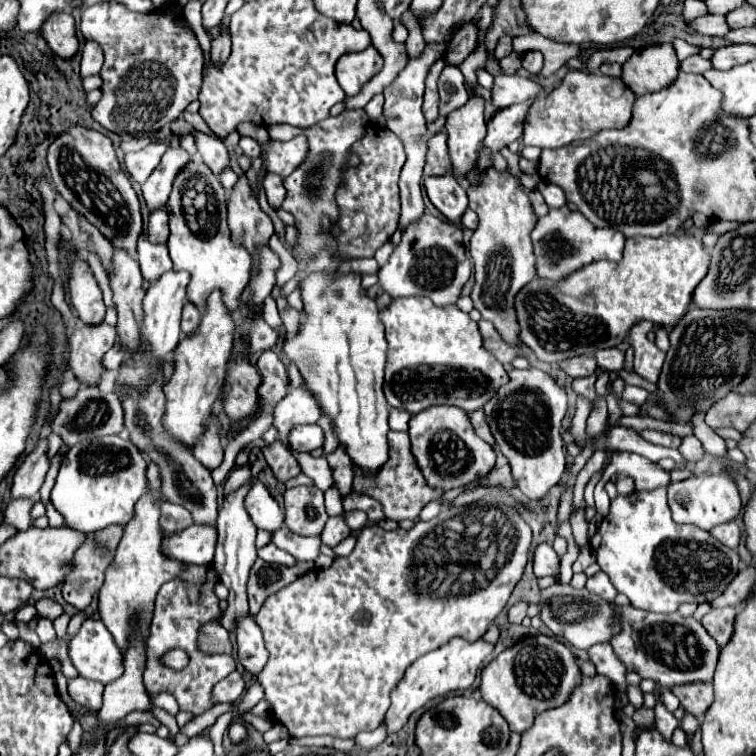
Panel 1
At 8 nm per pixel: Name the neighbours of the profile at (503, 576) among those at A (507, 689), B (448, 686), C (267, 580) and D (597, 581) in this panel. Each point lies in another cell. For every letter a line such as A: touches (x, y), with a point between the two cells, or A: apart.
A: apart
B: touches (417, 659)
C: touches (281, 589)
D: apart

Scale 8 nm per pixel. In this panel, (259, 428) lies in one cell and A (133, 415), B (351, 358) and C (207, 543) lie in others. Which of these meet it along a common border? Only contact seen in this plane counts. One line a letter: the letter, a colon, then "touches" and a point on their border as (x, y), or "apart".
A: touches (212, 478)
B: apart
C: apart

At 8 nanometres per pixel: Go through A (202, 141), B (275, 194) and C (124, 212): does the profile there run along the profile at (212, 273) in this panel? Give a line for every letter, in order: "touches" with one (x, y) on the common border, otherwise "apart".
A: touches (210, 170)
B: apart
C: apart

